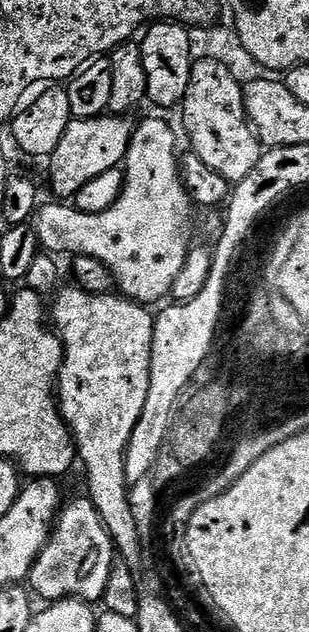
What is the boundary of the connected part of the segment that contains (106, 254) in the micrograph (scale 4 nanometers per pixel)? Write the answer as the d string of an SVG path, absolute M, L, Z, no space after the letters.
M143 120L140 124L134 125L131 133L131 141L127 147L127 159L123 161L121 167L123 170L123 189L117 198L117 202L113 202L113 206L109 206L109 210L105 210L101 214L85 214L84 212L76 212L74 207L67 202L51 202L55 204L45 203L38 209L37 215L33 220L33 227L35 233L39 236L40 245L48 253L60 254L59 252L68 252L68 257L74 258L76 256L92 256L98 262L103 263L111 272L114 280L114 287L118 289L122 295L126 296L128 300L136 300L138 304L144 306L155 306L158 300L166 301L172 295L171 288L177 279L178 274L181 273L181 268L185 266L186 258L189 249L192 247L191 231L195 228L195 212L197 213L196 205L193 203L191 196L187 193L187 187L183 184L183 174L181 171L181 156L179 148L175 145L175 132L163 120Z

